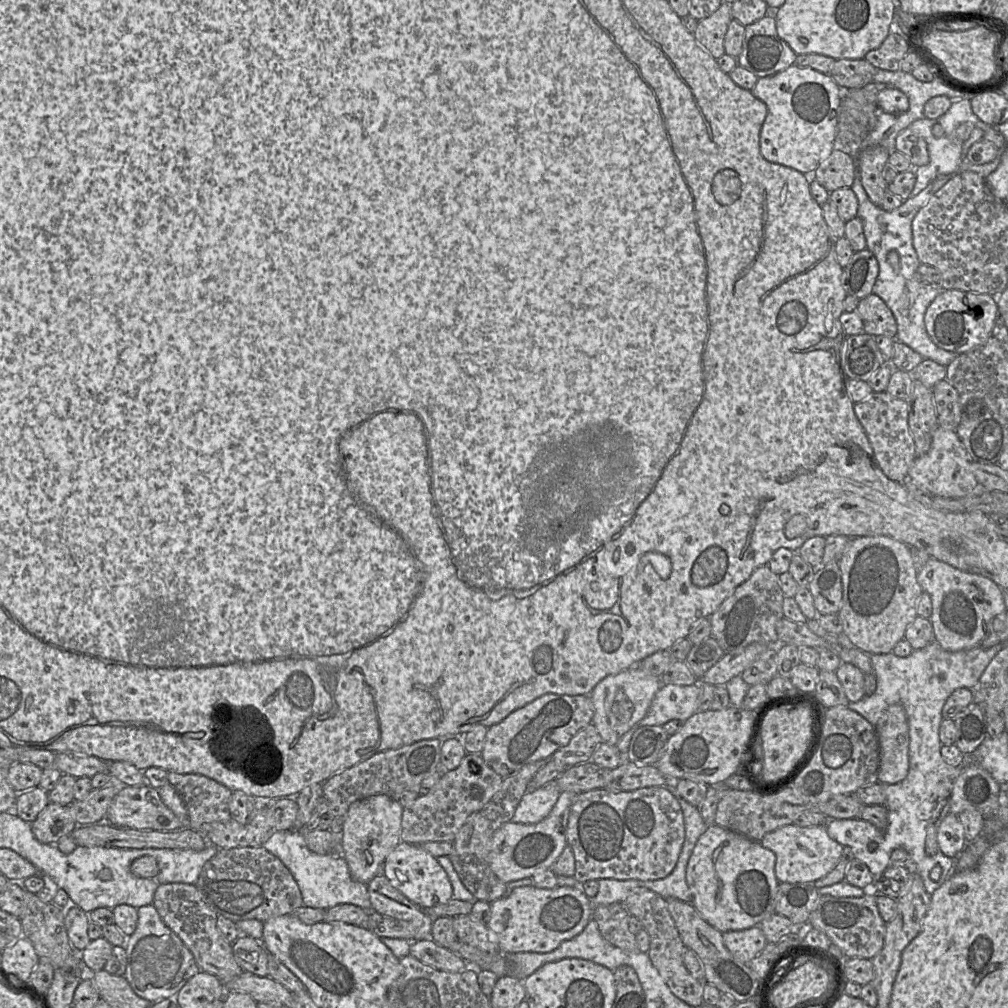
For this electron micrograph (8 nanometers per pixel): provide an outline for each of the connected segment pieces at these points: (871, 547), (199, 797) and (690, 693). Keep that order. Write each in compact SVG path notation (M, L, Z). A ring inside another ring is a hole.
M864 536L851 538L840 558L843 597L838 617L843 625L843 633L859 650L869 654L892 652L900 640L904 639L907 627L915 620L918 601L924 592L917 581L917 570L909 547L888 536Z
M168 772L168 783L182 797L188 813L188 827L205 836L212 823L225 823L231 820L229 803L232 791L223 784L201 774L180 774Z
M702 684L662 685L655 694L650 708L640 721L624 733L615 745L624 759L628 759L628 748L634 733L643 726L663 726L671 720L686 721L698 713L702 701Z

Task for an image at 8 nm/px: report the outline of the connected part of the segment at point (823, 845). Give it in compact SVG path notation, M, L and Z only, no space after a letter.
M782 826L767 833L761 845L776 855L775 875L779 883L814 883L830 873L839 862L843 847L829 837L826 826Z

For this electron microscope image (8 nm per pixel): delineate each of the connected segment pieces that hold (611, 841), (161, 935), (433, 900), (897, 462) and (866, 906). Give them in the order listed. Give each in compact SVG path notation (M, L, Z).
M664 786L626 792L593 789L575 797L568 816L566 840L575 859L573 876L582 884L599 879L659 880L676 867L685 840L684 816L677 799Z
M150 904L137 909L138 922L134 933L127 937L127 965L123 975L132 990L150 1002L174 999L186 982L201 970L191 951L162 921Z
M401 841L385 858L382 874L393 887L421 908L445 904L453 895L452 885L446 871L438 863L437 858L423 849L421 844Z
M873 391L865 400L854 403L854 411L864 428L883 473L893 481L904 482L916 459L915 442L908 424L909 401L896 398L887 391Z
M820 895L816 909L810 914L810 925L823 932L847 958L872 959L884 946L886 922L878 910L877 895L862 897L834 897Z

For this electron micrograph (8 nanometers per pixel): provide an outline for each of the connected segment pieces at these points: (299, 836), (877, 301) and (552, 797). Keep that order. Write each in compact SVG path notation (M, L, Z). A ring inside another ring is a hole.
M274 831L262 847L277 856L290 870L300 888L304 906L327 910L338 904L353 904L364 910L372 910L367 884L351 876L344 856L312 852L306 844L304 831Z
M875 293L862 298L857 307L864 332L873 336L884 335L896 339L896 319L886 303Z
M554 781L533 792L526 791L514 812L511 822L536 824L542 821L551 812L560 793Z

